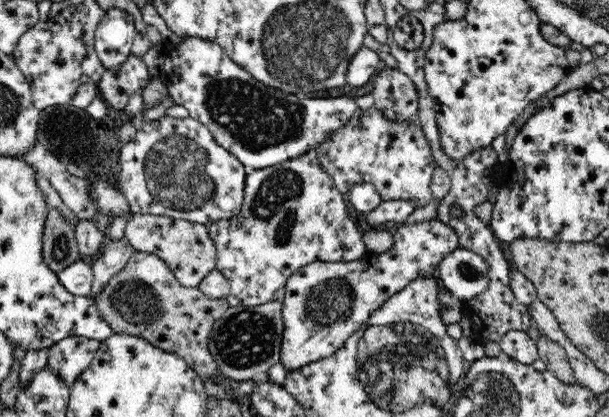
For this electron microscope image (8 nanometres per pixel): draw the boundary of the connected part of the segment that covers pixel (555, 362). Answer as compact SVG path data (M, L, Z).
M545 335L536 338L539 358L544 361L548 371L566 384L579 384L578 377L570 365L565 348L550 340Z

